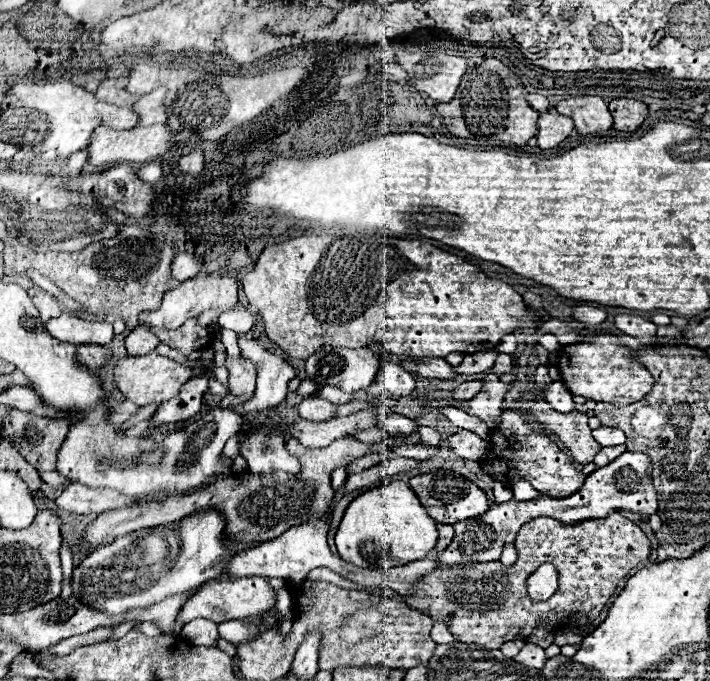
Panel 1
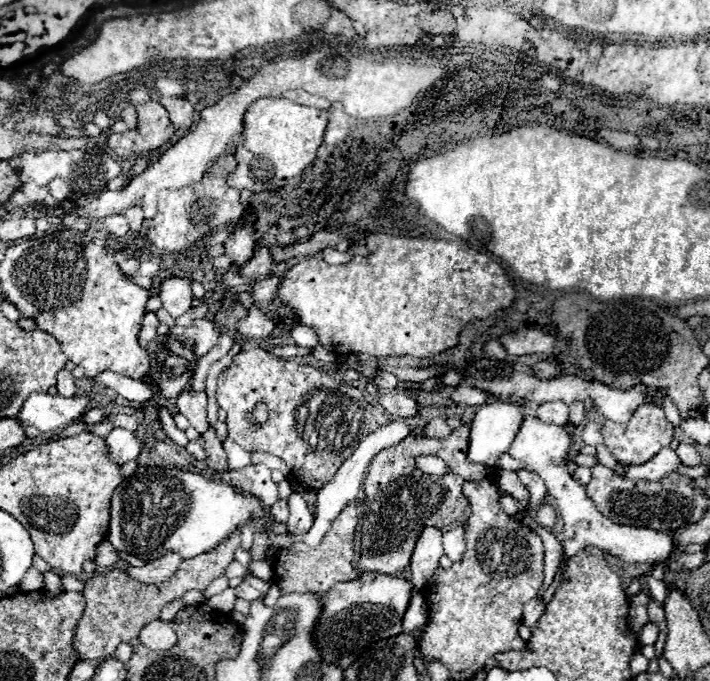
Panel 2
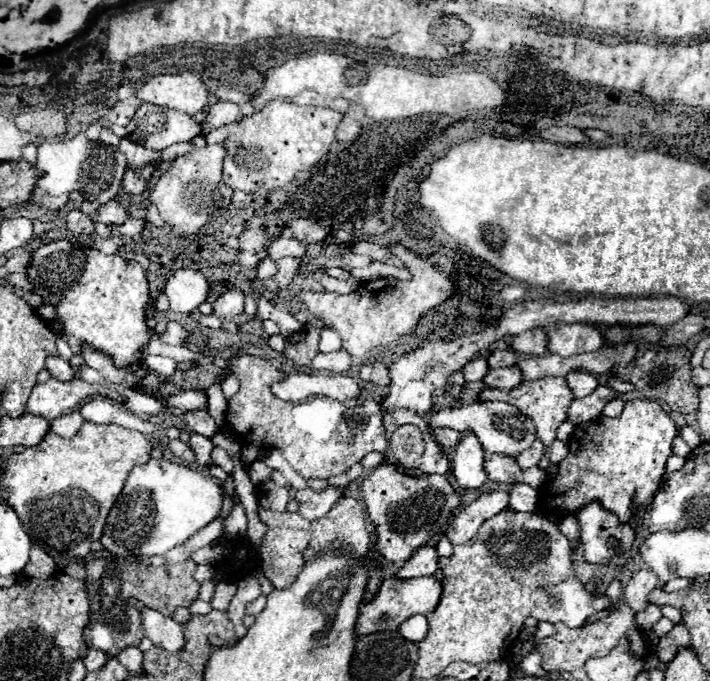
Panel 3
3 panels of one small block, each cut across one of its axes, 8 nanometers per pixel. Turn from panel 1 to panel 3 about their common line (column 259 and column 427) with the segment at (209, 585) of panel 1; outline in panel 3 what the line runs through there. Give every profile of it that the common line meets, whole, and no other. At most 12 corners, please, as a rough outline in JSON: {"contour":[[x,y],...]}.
{"contour":[[388,578],[360,604],[356,638],[394,632],[414,614],[430,614],[442,582]]}

